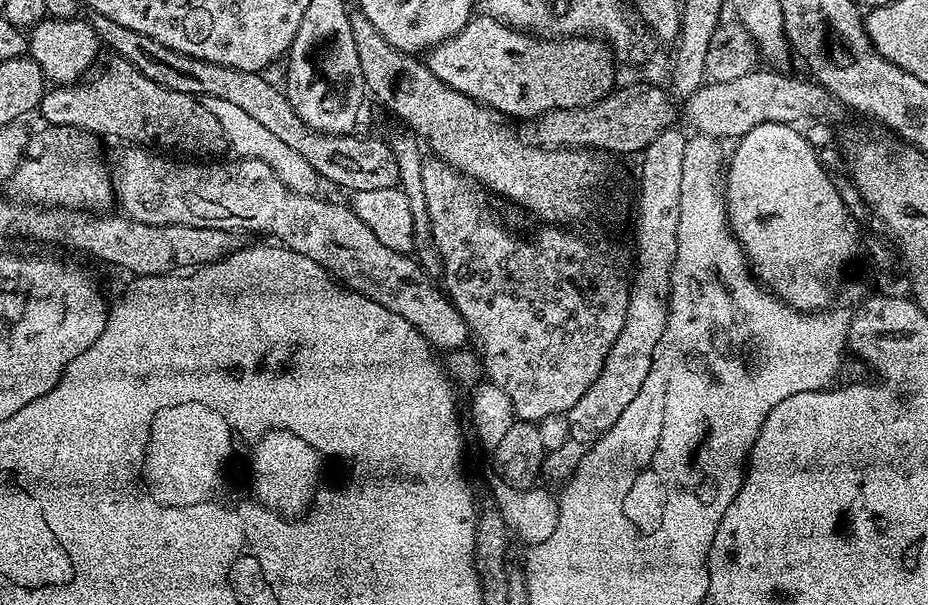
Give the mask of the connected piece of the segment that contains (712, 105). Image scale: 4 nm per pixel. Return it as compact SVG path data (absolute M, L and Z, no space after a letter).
M755 70L740 78L717 84L705 83L683 101L684 116L693 133L701 136L739 138L766 122L795 125L796 120L832 120L842 105L835 96L811 78L799 80L783 71Z

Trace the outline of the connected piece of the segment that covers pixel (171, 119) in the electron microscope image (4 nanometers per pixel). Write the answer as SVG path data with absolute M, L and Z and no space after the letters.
M112 54L108 57L110 58L103 68L97 67L92 73L73 84L57 85L45 91L40 100L38 114L45 119L44 122L47 125L66 125L70 128L82 129L95 136L112 136L124 140L120 142L134 146L159 148L159 145L162 147L159 149L162 150L174 148L182 151L179 153L200 158L218 158L224 154L222 153L224 150L227 151L228 140L220 121L208 111L201 99L187 93L170 90L150 80L122 56Z

